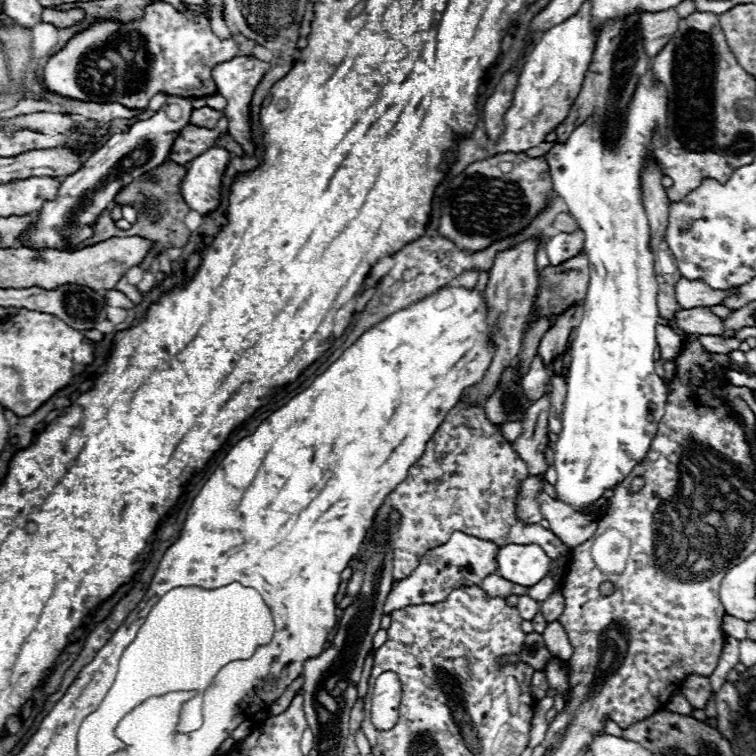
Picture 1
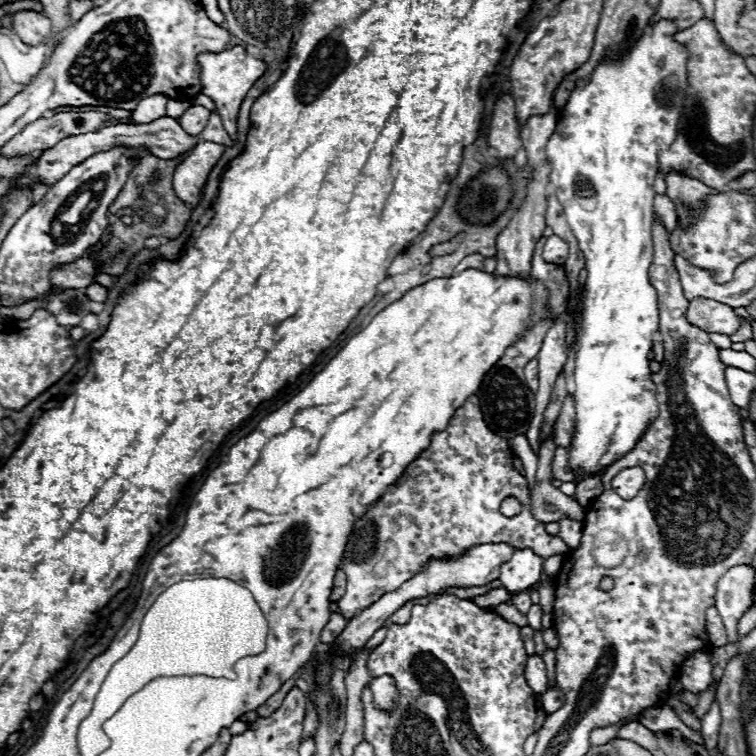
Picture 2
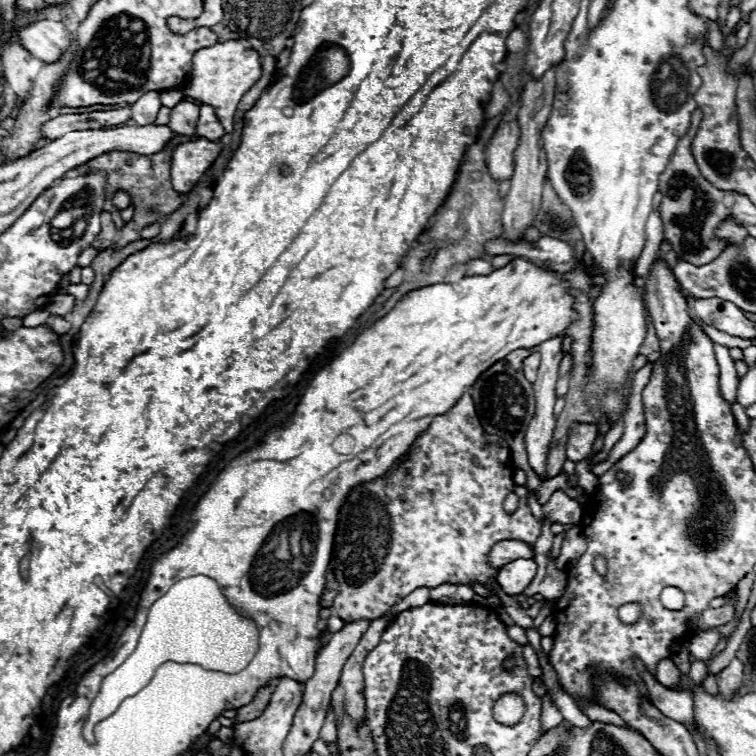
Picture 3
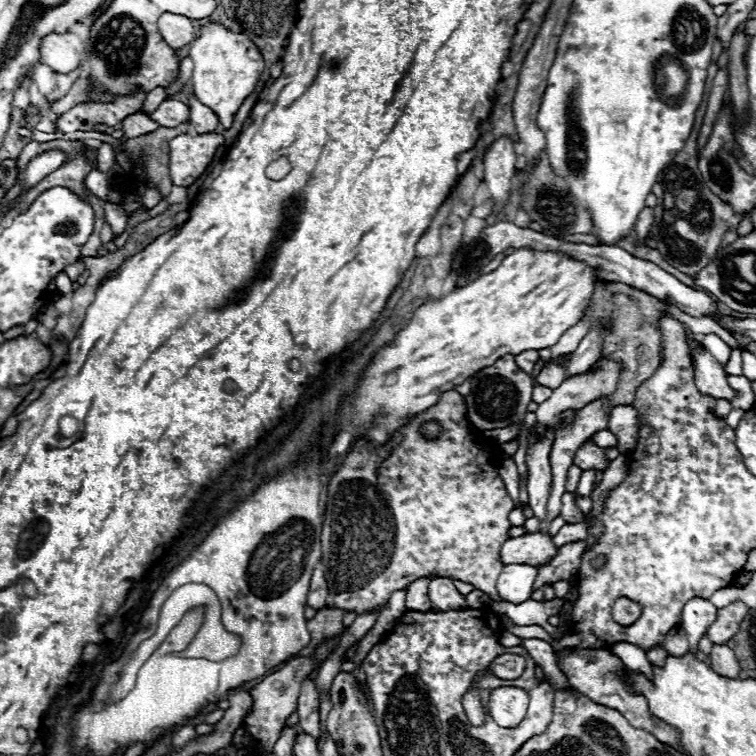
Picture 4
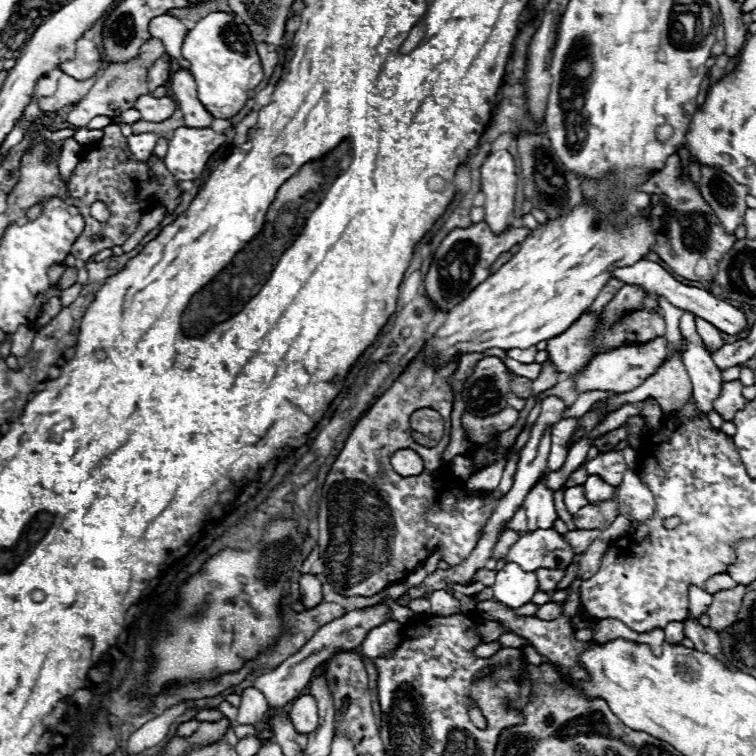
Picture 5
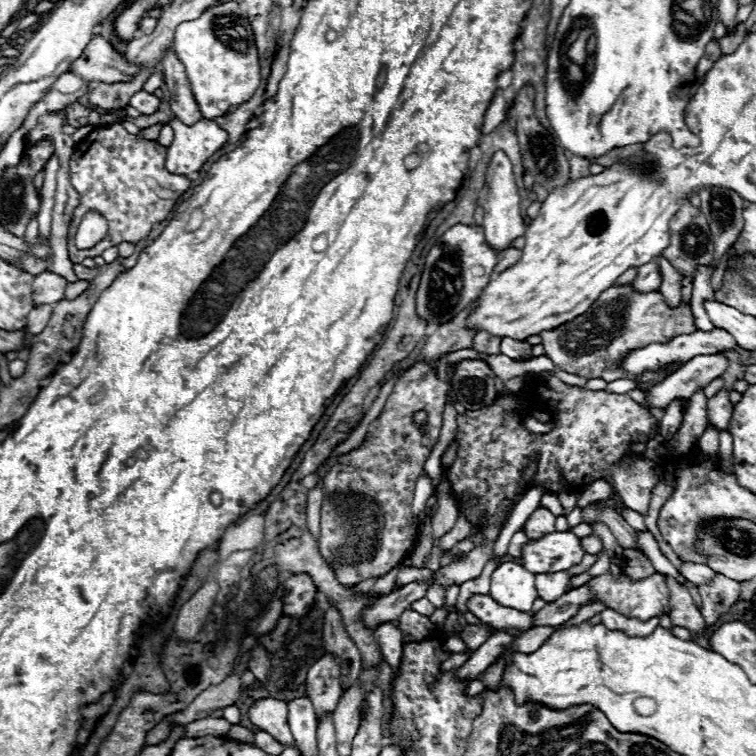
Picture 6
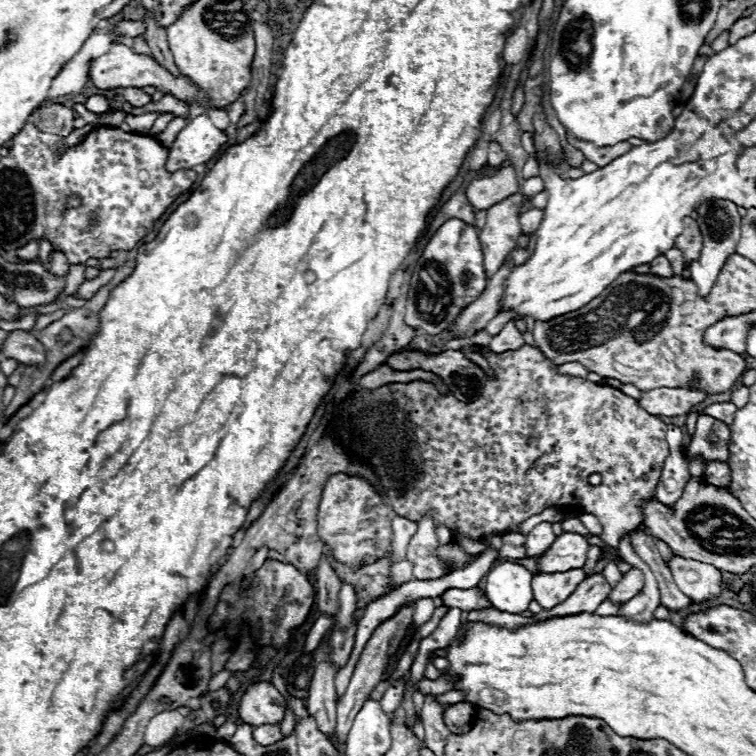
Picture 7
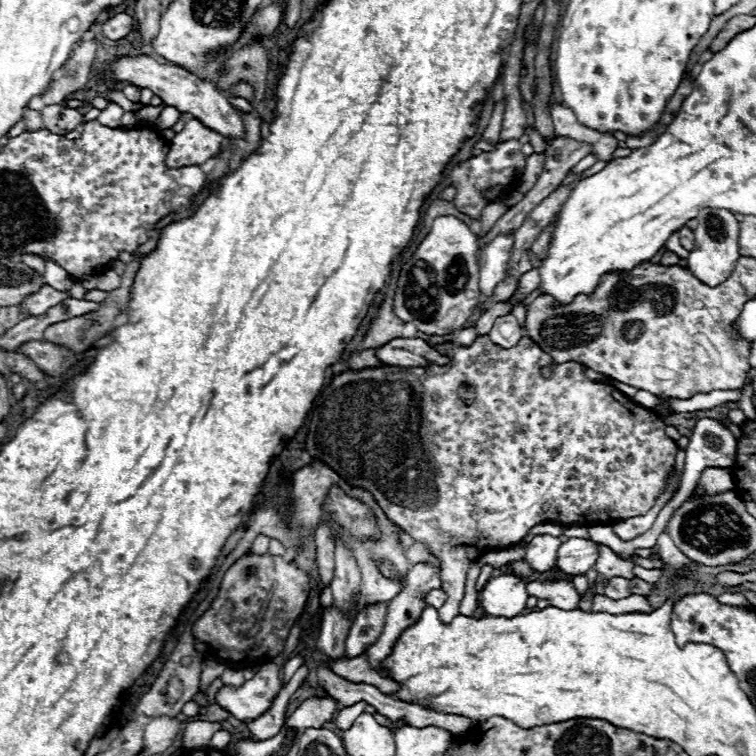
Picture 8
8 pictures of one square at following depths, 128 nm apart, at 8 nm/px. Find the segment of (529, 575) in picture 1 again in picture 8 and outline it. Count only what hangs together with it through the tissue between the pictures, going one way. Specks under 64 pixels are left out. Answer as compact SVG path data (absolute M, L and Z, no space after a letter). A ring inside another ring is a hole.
M512 572L490 578L480 592L480 604L490 616L518 616L526 608L526 600L526 582Z

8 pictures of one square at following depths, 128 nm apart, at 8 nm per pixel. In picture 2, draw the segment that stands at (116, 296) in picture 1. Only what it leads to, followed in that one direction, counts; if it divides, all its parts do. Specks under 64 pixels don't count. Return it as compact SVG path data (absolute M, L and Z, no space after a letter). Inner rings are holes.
M92 284L90 288L86 288L86 296L94 302L106 302L108 300L108 288L100 286L100 284Z

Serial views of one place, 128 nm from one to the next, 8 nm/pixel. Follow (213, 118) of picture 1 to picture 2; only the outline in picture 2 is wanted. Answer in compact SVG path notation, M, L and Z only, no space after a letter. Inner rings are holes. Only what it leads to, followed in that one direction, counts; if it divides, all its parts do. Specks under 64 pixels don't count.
M192 106L178 120L180 120L180 124L184 124L186 132L196 132L196 136L198 136L206 128L208 118L210 118L210 110L206 110L204 106Z

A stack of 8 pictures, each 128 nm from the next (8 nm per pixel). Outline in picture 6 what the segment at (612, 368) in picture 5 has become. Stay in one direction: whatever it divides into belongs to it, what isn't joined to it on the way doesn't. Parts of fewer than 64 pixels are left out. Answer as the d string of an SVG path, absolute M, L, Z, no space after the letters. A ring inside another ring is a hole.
M714 328L712 332L692 332L692 334L680 334L676 338L672 338L670 342L664 342L664 344L658 344L658 342L652 342L640 350L632 350L630 354L626 354L624 362L622 362L622 368L626 370L626 378L628 380L636 380L638 376L642 376L646 370L658 370L666 364L672 364L672 362L688 362L692 360L694 356L700 356L704 352L726 352L734 348L734 340L732 336L728 336L728 332L720 332L720 328Z

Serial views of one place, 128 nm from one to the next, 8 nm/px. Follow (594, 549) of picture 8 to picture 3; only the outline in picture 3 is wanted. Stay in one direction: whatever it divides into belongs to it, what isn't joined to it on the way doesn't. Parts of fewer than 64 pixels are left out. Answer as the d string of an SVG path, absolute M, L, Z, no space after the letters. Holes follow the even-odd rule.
M502 540L492 546L488 562L492 568L500 570L504 564L508 564L508 560L516 560L516 556L534 556L534 550L518 540Z

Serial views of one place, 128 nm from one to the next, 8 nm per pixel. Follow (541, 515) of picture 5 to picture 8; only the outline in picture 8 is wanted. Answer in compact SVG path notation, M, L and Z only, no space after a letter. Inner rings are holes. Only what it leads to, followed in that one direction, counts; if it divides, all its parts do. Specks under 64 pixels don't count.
M538 534L532 538L532 542L526 546L526 556L524 560L534 568L536 572L546 572L556 564L556 552L560 546L558 536L550 534Z

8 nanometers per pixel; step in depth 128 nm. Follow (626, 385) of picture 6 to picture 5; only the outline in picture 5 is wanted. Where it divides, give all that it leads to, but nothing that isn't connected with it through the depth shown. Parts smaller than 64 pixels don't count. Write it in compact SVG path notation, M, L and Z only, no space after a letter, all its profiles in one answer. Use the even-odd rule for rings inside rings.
M588 392L588 394L580 396L568 410L564 410L564 418L584 414L596 400L600 400L600 398L604 398L604 396L612 396L612 394L616 394L616 392Z

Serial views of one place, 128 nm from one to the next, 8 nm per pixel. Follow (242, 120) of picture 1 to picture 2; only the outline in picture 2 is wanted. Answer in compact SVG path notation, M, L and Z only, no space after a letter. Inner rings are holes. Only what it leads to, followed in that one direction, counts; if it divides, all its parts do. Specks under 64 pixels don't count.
M242 46L228 48L220 54L212 54L212 52L200 54L198 64L202 68L202 78L200 78L202 80L202 94L206 94L214 100L226 132L232 136L232 140L236 140L238 138L238 124L236 122L238 122L238 112L242 106L242 100L248 94L248 90L254 86L254 82L266 72L266 64L262 60L250 56L246 52L246 48L242 48Z

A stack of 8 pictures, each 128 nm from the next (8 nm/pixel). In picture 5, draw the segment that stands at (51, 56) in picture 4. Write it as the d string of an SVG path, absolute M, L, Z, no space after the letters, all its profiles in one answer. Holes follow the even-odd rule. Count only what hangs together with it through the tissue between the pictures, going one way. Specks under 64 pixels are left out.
M80 38L76 44L78 44L78 48L76 48L74 58L62 62L58 68L62 72L74 76L76 80L86 80L86 78L90 78L94 72L98 72L102 68L102 58L100 58L100 54L98 54L92 40Z

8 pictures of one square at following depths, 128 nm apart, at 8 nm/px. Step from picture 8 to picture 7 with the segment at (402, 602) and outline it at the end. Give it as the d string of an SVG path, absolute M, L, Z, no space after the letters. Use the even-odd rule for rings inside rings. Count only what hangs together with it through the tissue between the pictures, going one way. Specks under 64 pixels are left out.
M414 604L402 608L396 616L392 616L392 618L386 620L386 622L382 622L382 624L374 630L374 634L370 636L370 640L366 642L366 646L364 646L364 650L362 650L362 654L360 654L360 660L358 660L358 664L356 664L356 668L354 668L352 680L350 680L344 696L338 698L338 708L336 708L336 740L338 740L338 744L346 744L348 730L350 730L356 714L360 712L362 704L366 702L368 694L376 688L376 684L382 682L382 674L384 674L384 670L386 670L386 666L388 666L388 660L396 654L396 650L398 650L398 646L400 646L400 642L402 642L402 638L404 638L404 634L406 634L406 628L408 628L408 624L412 622L412 612L414 612Z

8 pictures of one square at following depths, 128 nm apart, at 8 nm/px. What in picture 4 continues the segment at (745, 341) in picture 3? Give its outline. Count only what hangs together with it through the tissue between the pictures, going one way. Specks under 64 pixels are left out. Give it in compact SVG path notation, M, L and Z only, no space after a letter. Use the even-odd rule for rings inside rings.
M668 308L668 312L672 314L672 316L676 316L682 324L688 324L688 330L692 332L692 334L702 334L702 336L706 336L706 334L716 334L716 336L720 336L732 350L736 350L736 348L742 348L742 344L738 344L738 340L732 336L732 334L728 334L724 328L720 328L712 318L708 318L708 316L700 316L700 318L696 318L696 316L690 316L690 314L686 314L686 312L680 312L678 308Z

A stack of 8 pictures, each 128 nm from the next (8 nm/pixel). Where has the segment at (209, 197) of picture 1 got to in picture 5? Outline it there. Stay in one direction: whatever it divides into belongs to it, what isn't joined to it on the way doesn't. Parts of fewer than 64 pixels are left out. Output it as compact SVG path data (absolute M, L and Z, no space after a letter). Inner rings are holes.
M178 128L172 132L172 138L168 142L168 152L164 158L164 164L168 168L168 172L174 176L176 182L184 182L184 180L196 180L200 178L200 174L206 168L206 162L210 160L210 156L226 142L224 134L216 134L212 128Z

